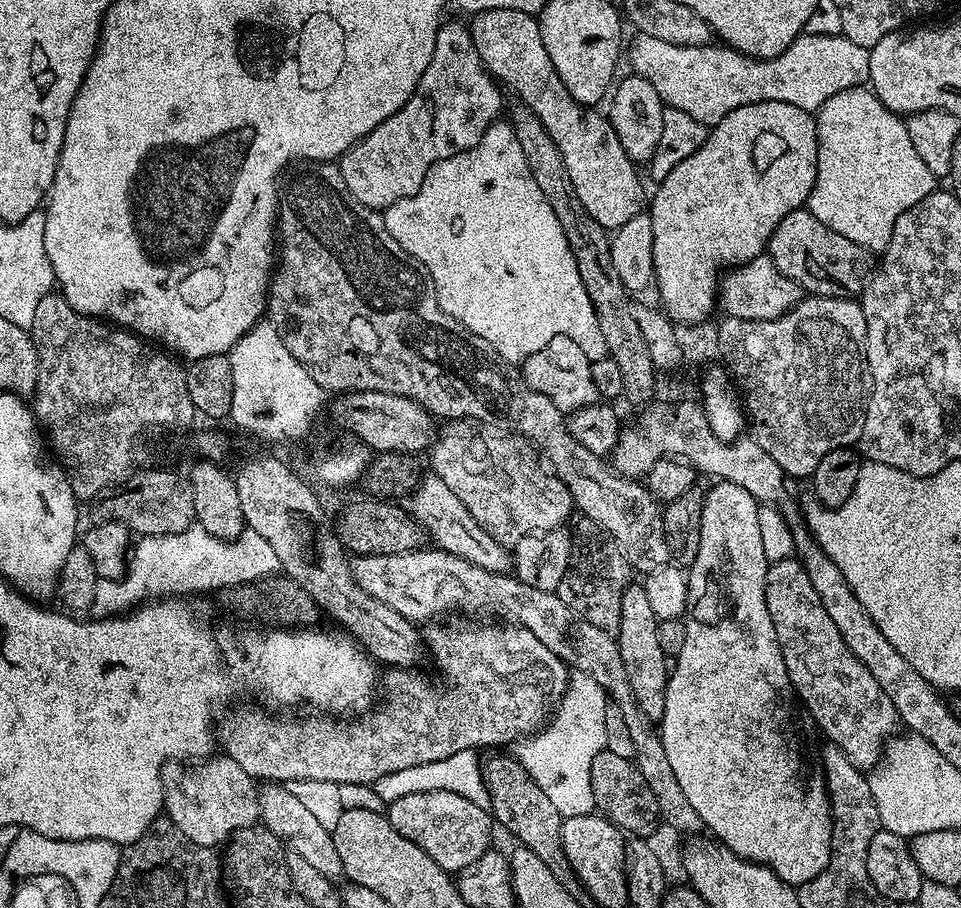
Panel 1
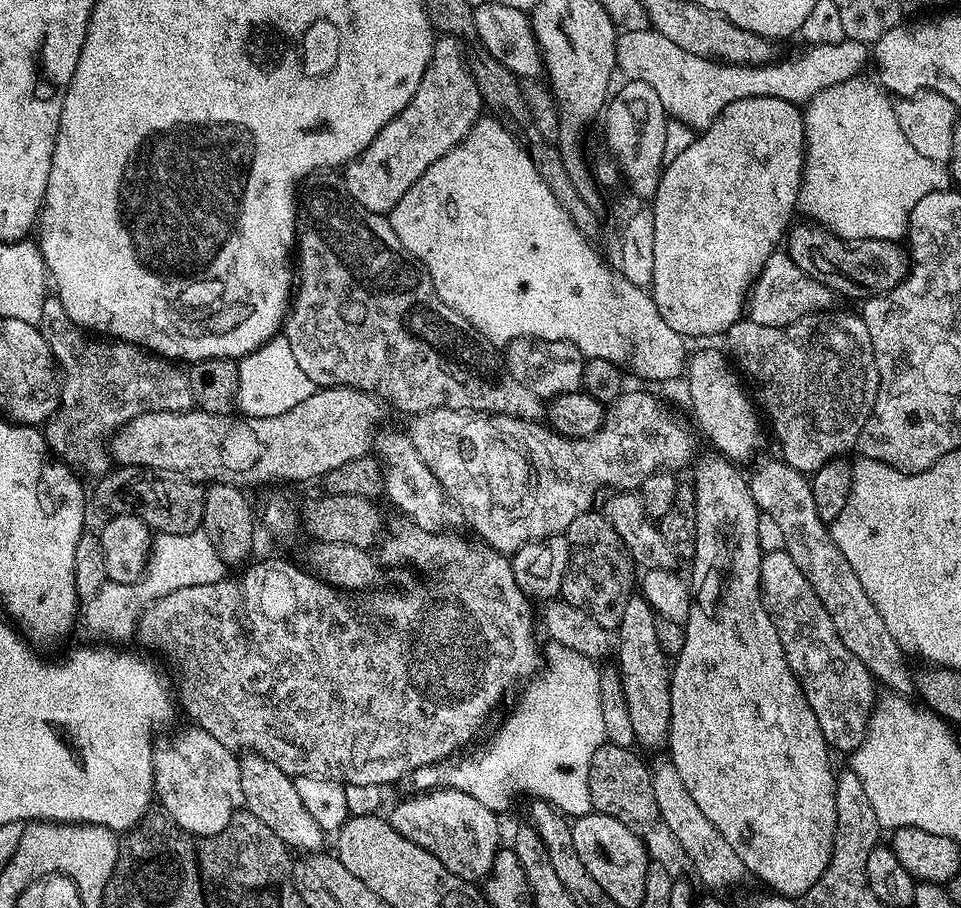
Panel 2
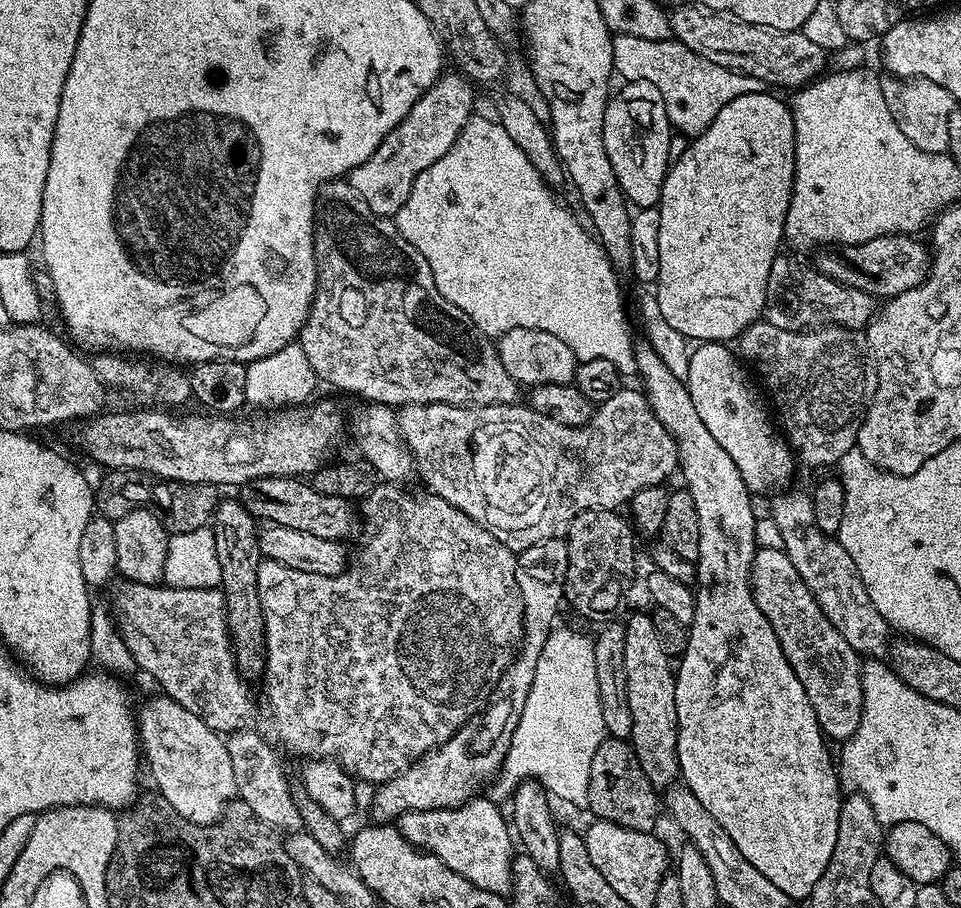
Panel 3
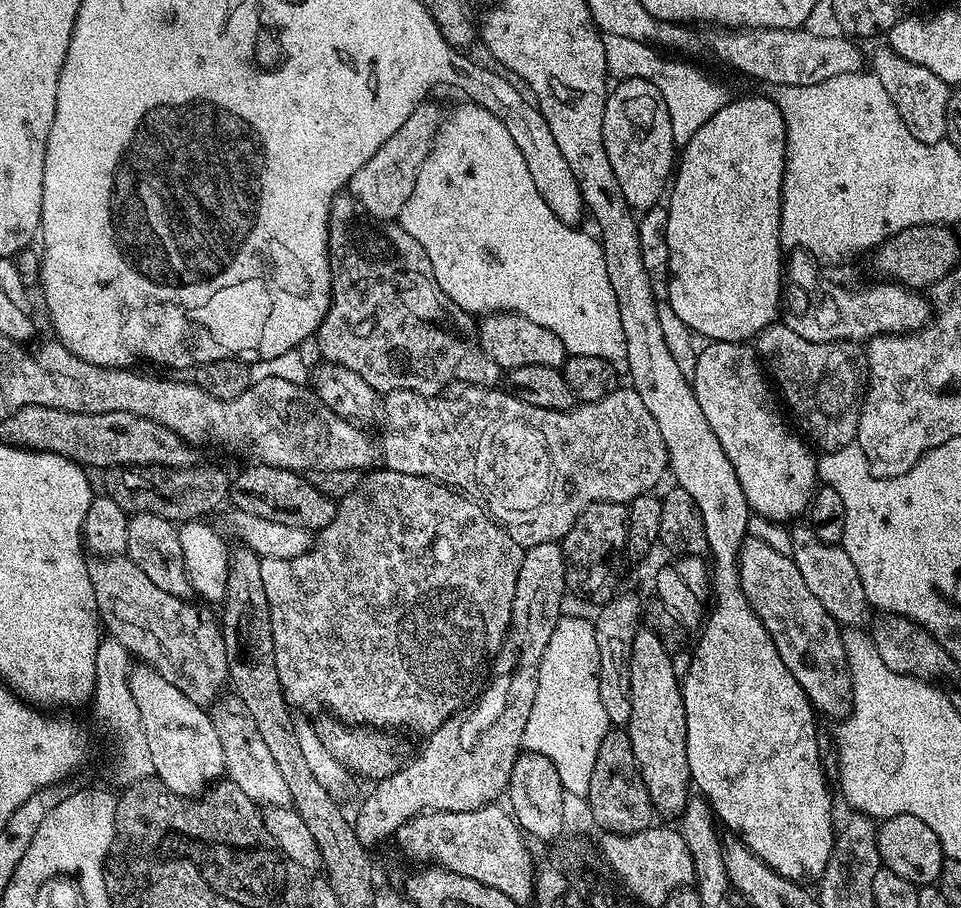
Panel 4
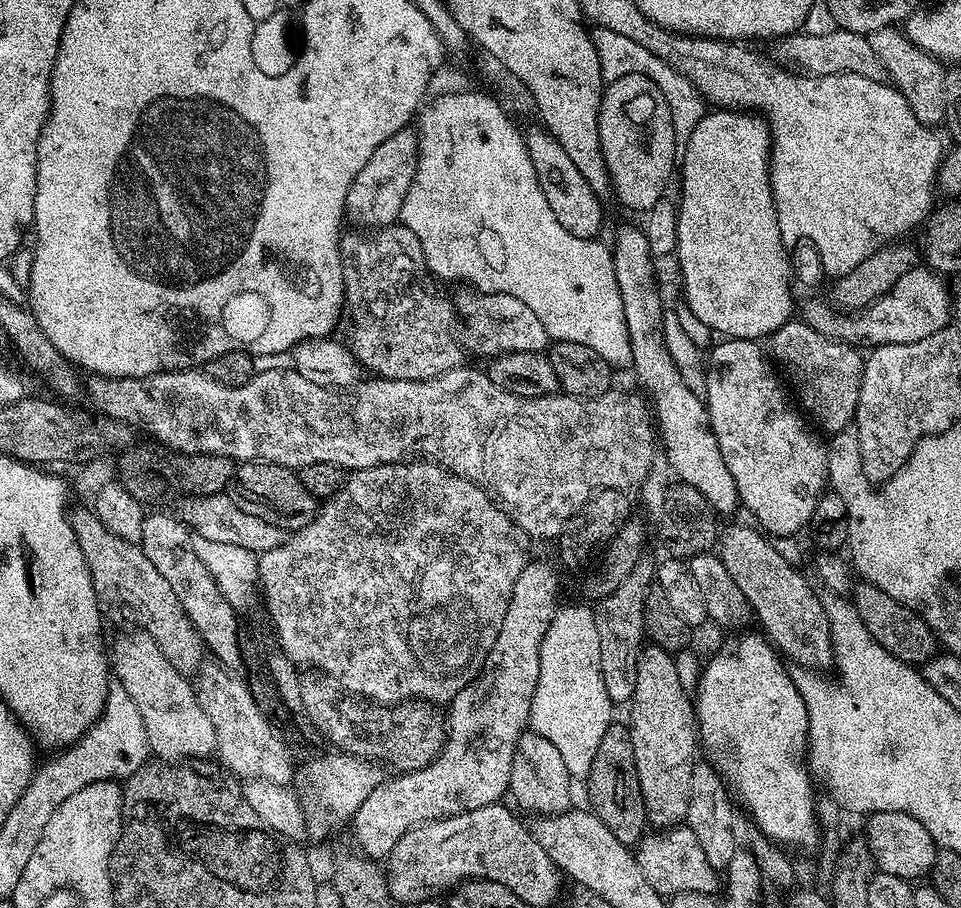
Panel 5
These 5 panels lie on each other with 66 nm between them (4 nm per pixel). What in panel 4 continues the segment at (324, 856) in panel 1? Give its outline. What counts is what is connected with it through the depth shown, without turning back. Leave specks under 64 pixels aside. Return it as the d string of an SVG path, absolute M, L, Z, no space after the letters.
M236 698L231 701L222 703L210 714L221 743L227 779L258 806L287 807L291 803L289 786L283 781L273 754L243 704Z

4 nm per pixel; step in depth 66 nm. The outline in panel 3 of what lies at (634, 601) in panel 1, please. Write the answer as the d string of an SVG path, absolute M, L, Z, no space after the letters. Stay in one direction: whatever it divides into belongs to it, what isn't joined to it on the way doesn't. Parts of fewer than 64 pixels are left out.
M636 612L629 620L623 621L624 641L626 642L626 694L630 698L630 714L634 718L634 726L630 743L646 778L650 778L652 787L666 790L677 783L680 767L678 766L678 714L674 706L674 686L676 674L673 661L662 648L658 630L655 629L653 617L647 612Z

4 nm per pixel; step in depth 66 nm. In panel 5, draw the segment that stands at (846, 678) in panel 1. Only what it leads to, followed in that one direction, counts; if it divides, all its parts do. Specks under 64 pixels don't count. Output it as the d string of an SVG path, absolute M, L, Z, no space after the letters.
M740 524L737 528L730 529L725 536L723 533L719 537L718 555L726 566L726 570L730 570L730 578L748 599L748 605L752 607L758 624L760 620L761 626L759 625L759 627L762 629L763 635L767 636L793 665L796 663L796 666L803 666L808 670L831 669L834 664L832 654L834 624L833 621L828 621L828 612L824 609L823 602L816 597L816 592L808 585L807 578L796 569L797 565L791 560L782 558L782 554L778 554L778 550L774 550L772 540L759 527L751 527L747 528L746 525Z

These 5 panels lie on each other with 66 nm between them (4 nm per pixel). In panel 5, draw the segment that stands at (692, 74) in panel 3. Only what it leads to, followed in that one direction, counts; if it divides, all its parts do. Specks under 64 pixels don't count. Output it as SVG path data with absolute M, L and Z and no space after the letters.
M593 27L590 35L594 42L594 50L598 50L598 62L604 81L611 82L618 78L626 78L626 74L642 74L646 78L650 78L650 82L654 82L654 86L658 86L658 90L662 90L662 94L670 106L670 118L676 139L676 154L677 157L684 157L686 146L690 142L690 134L694 134L694 126L698 126L698 122L706 111L706 101L700 91L678 70L674 70L674 66L662 62L662 58L658 58L658 54L650 54L650 50L644 49L640 43L605 28Z

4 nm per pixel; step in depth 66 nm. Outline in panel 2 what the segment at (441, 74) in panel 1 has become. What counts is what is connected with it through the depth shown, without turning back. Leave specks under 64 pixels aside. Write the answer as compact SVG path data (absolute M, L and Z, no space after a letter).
M441 35L433 43L432 57L424 71L422 82L410 102L382 130L378 138L362 150L343 169L342 179L346 190L366 210L387 214L394 206L454 146L468 137L468 132L481 119L480 108L485 107L480 97L478 82L468 68L466 52L455 36Z

